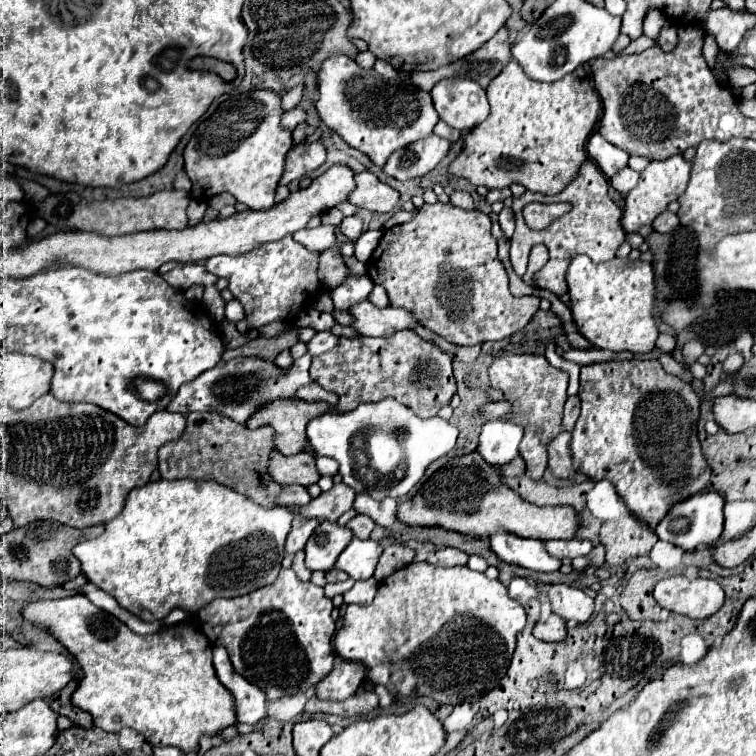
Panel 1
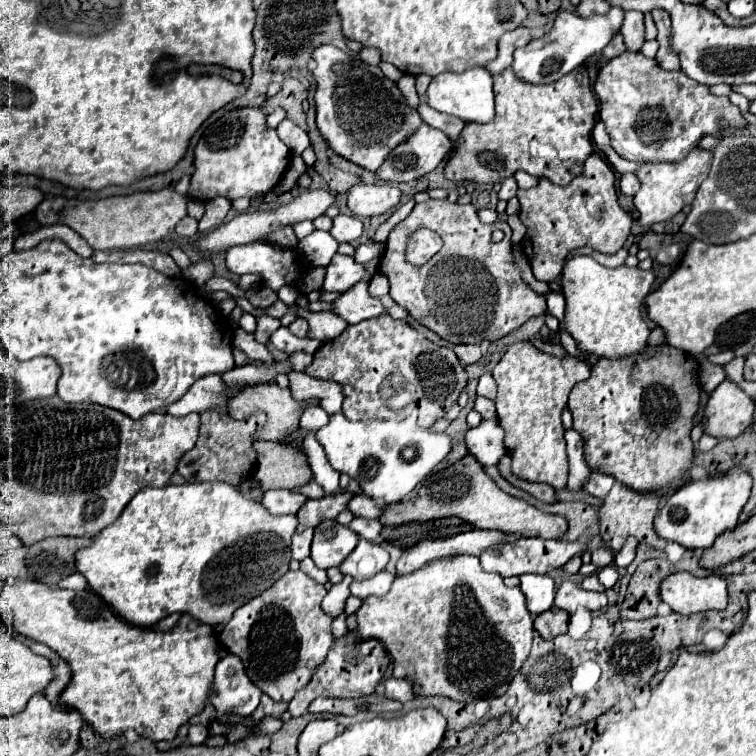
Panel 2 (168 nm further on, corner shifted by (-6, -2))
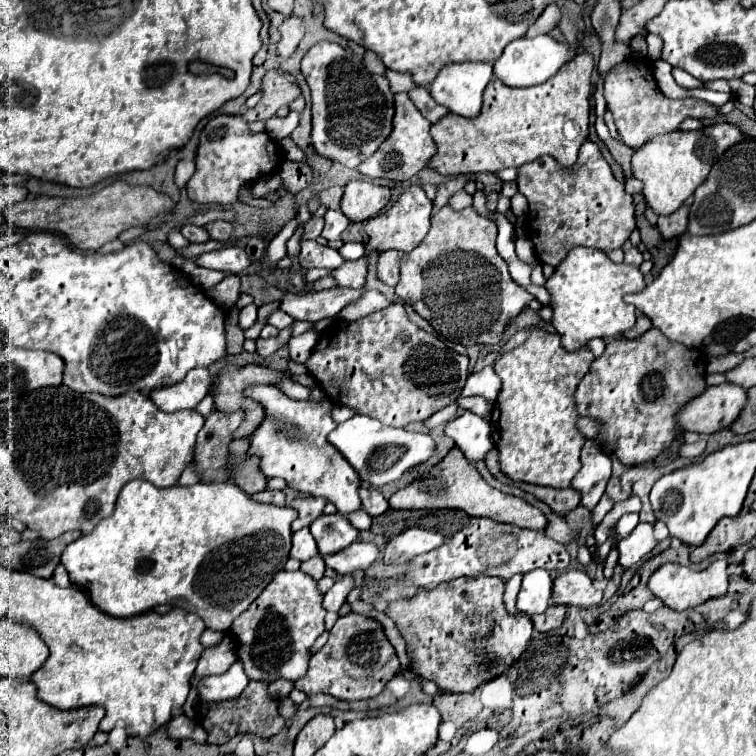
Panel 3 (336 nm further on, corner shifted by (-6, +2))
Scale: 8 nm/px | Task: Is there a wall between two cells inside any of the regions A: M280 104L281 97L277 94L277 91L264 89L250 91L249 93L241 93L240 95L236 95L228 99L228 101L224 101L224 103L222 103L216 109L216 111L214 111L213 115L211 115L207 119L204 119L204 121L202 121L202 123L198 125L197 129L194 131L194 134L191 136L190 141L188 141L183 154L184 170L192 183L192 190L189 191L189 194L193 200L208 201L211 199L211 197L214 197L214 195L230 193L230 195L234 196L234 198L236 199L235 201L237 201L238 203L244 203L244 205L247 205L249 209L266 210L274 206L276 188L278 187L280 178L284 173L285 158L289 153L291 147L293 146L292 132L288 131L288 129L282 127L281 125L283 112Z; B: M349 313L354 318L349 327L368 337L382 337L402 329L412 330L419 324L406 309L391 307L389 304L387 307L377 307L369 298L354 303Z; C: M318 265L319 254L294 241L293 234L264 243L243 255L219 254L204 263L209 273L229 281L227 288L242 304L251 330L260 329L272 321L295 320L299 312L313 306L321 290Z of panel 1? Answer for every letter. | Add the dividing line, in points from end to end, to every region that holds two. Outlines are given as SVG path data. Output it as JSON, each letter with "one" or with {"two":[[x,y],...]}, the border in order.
{"A":"one","B":"one","C":"one"}

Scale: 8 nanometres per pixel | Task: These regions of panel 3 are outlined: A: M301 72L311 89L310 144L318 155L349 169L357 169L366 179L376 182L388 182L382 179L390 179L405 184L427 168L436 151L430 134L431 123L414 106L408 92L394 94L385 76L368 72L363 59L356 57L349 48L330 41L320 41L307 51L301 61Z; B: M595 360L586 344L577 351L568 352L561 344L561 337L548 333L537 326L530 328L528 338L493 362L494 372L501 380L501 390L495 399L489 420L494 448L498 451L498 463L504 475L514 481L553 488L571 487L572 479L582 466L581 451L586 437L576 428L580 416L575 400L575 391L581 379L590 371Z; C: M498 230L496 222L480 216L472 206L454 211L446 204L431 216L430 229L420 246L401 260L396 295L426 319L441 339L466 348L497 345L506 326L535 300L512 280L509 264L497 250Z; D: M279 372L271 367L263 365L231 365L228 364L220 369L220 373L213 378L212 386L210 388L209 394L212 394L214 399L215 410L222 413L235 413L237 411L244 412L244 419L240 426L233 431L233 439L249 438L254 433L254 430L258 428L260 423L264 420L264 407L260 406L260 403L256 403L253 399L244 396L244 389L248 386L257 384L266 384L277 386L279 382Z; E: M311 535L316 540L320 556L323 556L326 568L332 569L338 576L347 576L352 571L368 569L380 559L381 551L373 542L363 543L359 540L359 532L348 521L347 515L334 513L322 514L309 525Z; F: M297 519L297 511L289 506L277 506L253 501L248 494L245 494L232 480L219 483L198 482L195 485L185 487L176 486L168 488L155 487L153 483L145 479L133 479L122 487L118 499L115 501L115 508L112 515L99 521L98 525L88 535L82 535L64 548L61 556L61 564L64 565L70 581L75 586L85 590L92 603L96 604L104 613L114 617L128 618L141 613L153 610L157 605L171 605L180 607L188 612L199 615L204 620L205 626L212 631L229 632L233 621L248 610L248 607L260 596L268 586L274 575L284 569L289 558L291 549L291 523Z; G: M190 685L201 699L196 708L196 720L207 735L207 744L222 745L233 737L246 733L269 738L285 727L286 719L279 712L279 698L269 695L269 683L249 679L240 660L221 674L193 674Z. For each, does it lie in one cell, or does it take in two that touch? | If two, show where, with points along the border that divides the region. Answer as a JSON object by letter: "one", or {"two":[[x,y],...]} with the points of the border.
{"A":{"two":[[395,94],[393,96],[394,111],[389,134],[357,168]]},"B":"one","C":"one","D":"one","E":{"two":[[358,540],[342,550],[323,556]]},"F":"one","G":{"two":[[249,679],[243,691],[236,698],[224,701],[201,702]]}}

